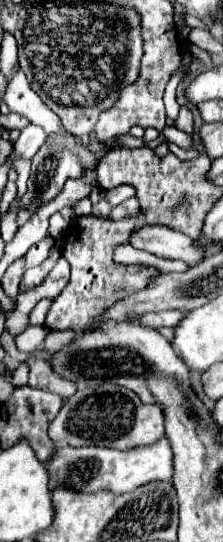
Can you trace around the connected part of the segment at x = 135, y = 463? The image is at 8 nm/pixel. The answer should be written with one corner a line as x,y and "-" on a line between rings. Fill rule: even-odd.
163,437
157,445
143,445
137,449
109,449
109,447
63,447
57,449
49,461
51,487
57,483
67,483
79,491
99,491
109,489
113,493
127,493
149,481
171,481
173,477
173,451
169,439

